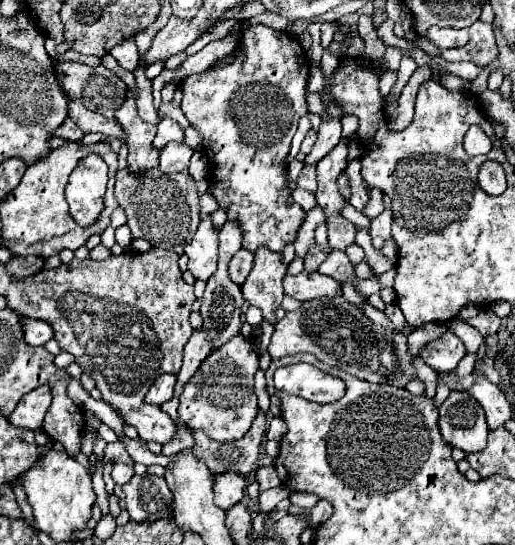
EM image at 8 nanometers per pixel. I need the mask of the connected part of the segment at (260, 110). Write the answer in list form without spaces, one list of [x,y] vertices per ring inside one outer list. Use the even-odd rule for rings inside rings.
[[[254,25],[250,29],[246,29],[242,35],[240,35],[240,45],[242,53],[234,59],[234,63],[226,63],[226,65],[218,65],[218,67],[212,67],[204,73],[198,73],[198,75],[190,75],[186,77],[182,83],[180,83],[180,89],[184,93],[184,99],[182,99],[182,111],[186,115],[186,119],[190,121],[192,127],[196,127],[202,135],[202,145],[204,145],[204,153],[208,157],[210,163],[216,163],[212,165],[212,181],[210,181],[210,187],[208,187],[208,193],[218,201],[218,207],[226,211],[228,215],[228,221],[234,221],[240,225],[242,229],[242,247],[248,249],[250,253],[256,253],[260,247],[266,247],[274,253],[282,253],[284,247],[288,243],[294,243],[296,241],[296,235],[304,223],[304,217],[306,217],[306,211],[292,199],[292,191],[288,189],[286,185],[286,157],[290,153],[290,143],[292,143],[292,137],[296,133],[296,127],[298,127],[298,119],[302,115],[308,113],[308,105],[306,105],[306,93],[308,93],[308,61],[304,57],[304,49],[302,45],[298,43],[298,39],[292,39],[288,37],[286,33],[280,33],[276,29],[270,29],[266,25]]]

